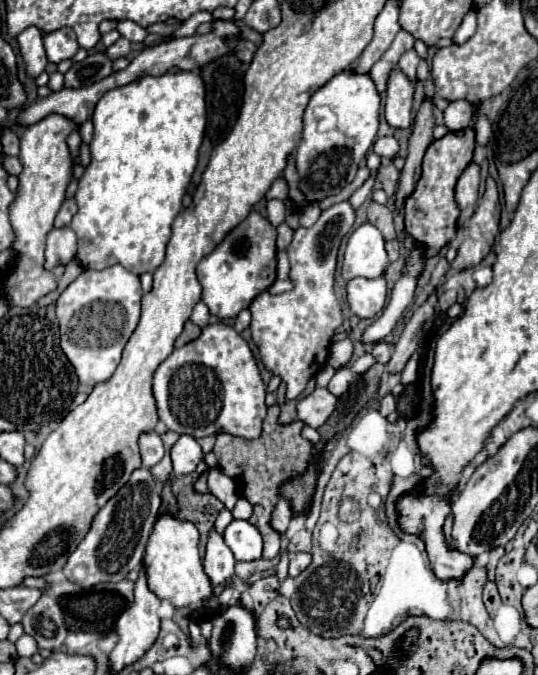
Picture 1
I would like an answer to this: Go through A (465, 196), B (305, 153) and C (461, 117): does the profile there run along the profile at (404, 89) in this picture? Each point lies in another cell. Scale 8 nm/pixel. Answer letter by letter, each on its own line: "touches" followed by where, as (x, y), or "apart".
A: apart
B: touches (381, 105)
C: apart

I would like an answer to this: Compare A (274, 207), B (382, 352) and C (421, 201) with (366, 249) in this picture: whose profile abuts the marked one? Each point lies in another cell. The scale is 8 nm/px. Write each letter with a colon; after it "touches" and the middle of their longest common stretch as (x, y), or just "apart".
A: apart
B: apart
C: apart

